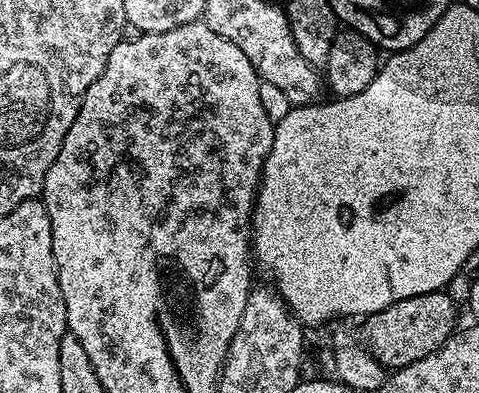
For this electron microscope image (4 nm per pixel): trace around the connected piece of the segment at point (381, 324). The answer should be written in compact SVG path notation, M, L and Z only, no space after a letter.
M447 291L413 295L409 299L401 299L381 311L370 314L362 322L362 344L388 371L404 369L409 363L417 363L417 359L425 359L425 355L433 355L456 332L455 310L457 304Z

